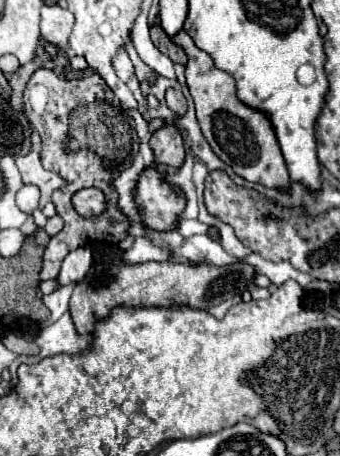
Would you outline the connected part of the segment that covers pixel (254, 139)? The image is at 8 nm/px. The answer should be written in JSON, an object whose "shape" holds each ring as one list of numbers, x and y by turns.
{"shape":[[179,31,173,37,173,43,179,45,189,57,185,65,187,87,195,101,195,111,197,111,197,121,201,125,201,131,207,143,213,147,213,151,227,165,231,165,237,175,245,177,247,181,261,183,265,187,287,187,289,173,287,173,285,159,281,155,281,147,277,143,275,129,271,125,269,115,239,101,235,95,235,79,229,73,217,69,211,55,197,49,193,39,185,31]]}

